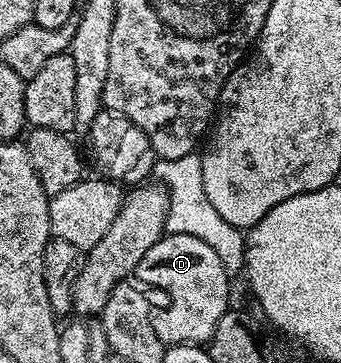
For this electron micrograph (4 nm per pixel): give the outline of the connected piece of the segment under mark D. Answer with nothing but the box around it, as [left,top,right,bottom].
[135,233,231,344]

